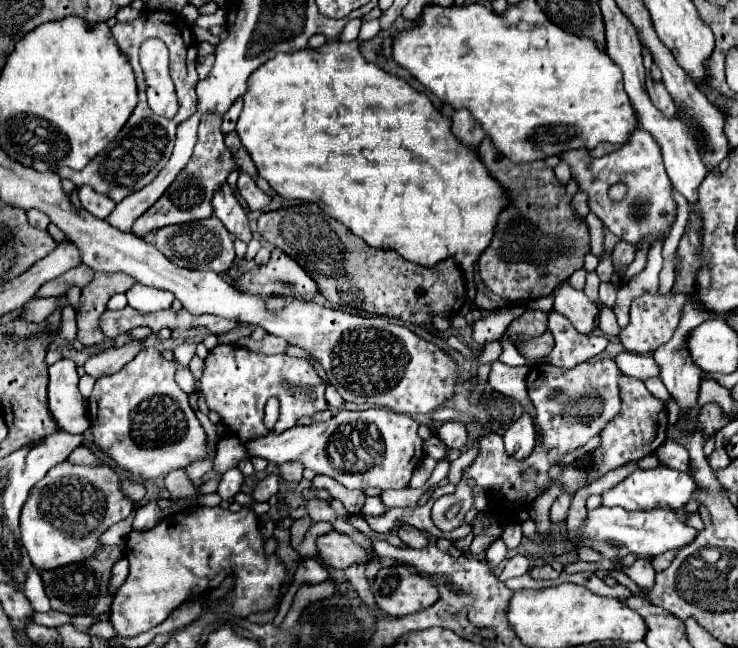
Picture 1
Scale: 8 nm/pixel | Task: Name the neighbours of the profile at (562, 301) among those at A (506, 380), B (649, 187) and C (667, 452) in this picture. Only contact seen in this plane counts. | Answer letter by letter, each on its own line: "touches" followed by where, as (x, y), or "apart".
A: apart
B: apart
C: apart

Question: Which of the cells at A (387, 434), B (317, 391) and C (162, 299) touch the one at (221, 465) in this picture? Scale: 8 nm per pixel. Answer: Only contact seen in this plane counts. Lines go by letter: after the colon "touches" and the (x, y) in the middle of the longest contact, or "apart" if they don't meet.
A: touches (245, 451)
B: touches (238, 439)
C: apart

